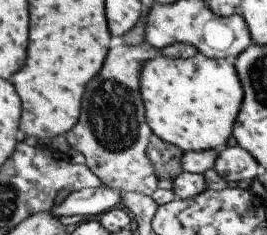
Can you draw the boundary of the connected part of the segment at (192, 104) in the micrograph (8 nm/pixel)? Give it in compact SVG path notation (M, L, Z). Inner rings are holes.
M198 52L192 58L173 59L160 53L143 66L141 96L150 128L162 140L187 153L226 146L243 92L230 59L208 60Z

